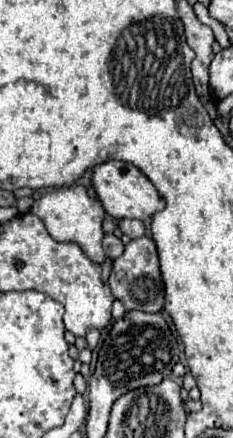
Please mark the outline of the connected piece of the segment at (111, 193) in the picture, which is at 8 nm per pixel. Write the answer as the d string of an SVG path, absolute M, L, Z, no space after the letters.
M108 160L92 170L92 184L94 190L104 206L104 210L112 218L136 218L136 220L146 220L152 218L156 212L160 212L166 202L158 194L156 186L130 162L120 162L120 160Z

